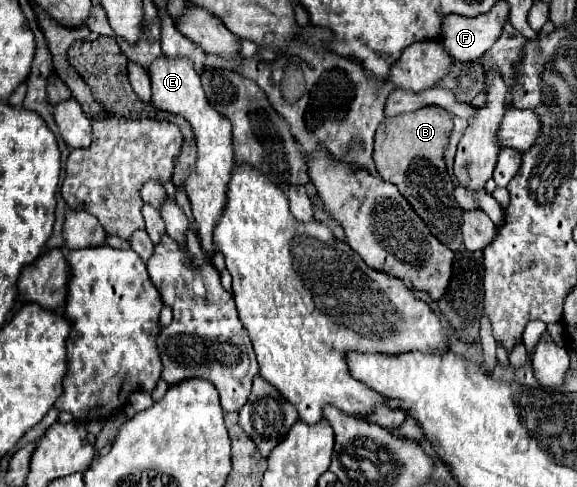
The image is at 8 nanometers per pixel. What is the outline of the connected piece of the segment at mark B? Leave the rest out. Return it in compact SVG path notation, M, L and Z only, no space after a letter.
M424 106L410 114L384 118L374 138L374 162L380 178L398 186L402 196L408 198L412 208L428 224L430 232L450 250L458 250L462 246L462 208L452 196L454 184L444 164L444 146L450 130L450 112L440 106Z

